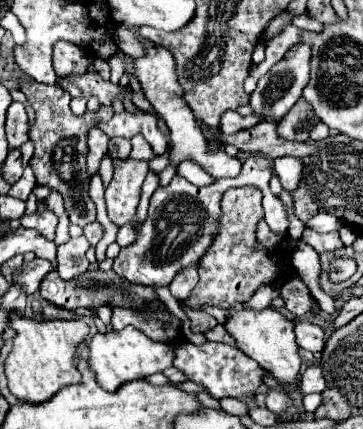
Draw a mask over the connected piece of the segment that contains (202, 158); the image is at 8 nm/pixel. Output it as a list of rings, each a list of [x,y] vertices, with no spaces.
[[[143,39],[147,45],[147,55],[135,59],[135,75],[141,83],[141,89],[145,91],[145,97],[151,101],[155,113],[159,113],[169,131],[171,131],[171,163],[179,165],[183,159],[193,159],[197,161],[211,177],[237,177],[241,173],[241,159],[239,157],[229,157],[227,153],[219,151],[219,153],[211,153],[207,149],[207,139],[203,139],[201,129],[195,123],[193,111],[189,109],[189,105],[181,99],[181,85],[177,83],[177,75],[175,75],[175,61],[173,55],[169,51],[165,51],[163,47]]]

